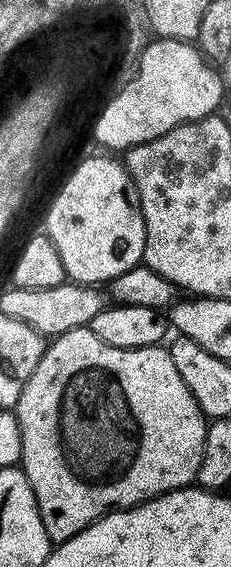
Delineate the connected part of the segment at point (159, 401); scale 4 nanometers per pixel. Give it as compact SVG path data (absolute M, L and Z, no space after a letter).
M76 327L67 333L56 336L46 346L39 365L35 365L35 373L23 385L23 393L16 405L17 420L23 437L23 453L19 464L27 481L31 481L31 489L35 493L35 501L39 505L39 517L43 517L43 529L47 529L50 544L56 545L75 537L83 529L87 529L97 519L109 515L113 511L122 511L128 507L137 507L149 499L165 495L180 487L190 486L196 480L201 462L205 456L205 433L207 417L199 409L197 398L187 389L187 381L179 377L179 369L175 369L175 361L164 346L155 347L116 347L107 345L107 341L99 341L95 333L88 327Z

